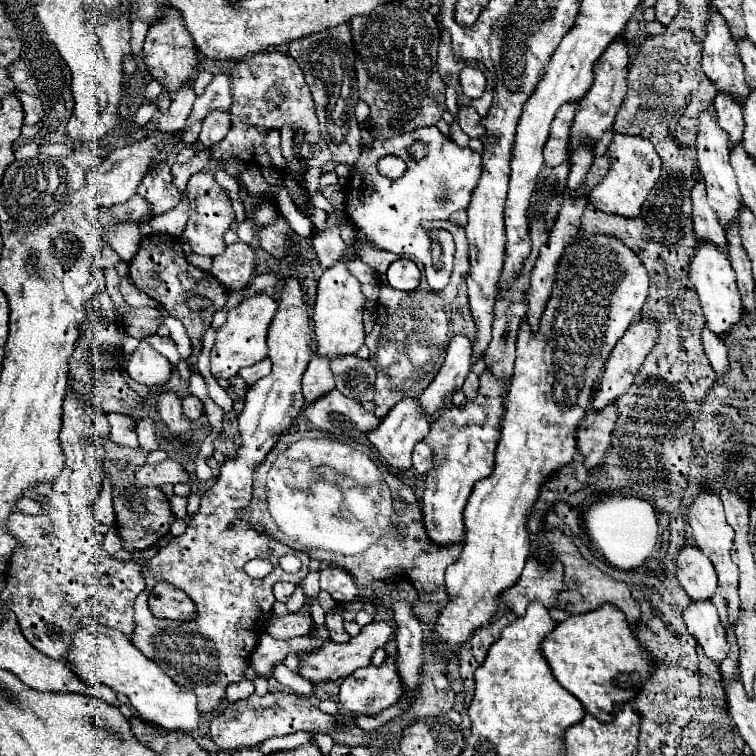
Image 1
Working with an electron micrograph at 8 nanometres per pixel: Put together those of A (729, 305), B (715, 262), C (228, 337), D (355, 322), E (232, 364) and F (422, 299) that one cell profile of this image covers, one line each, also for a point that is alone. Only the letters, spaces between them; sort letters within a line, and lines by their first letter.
A B
C E
D
F

